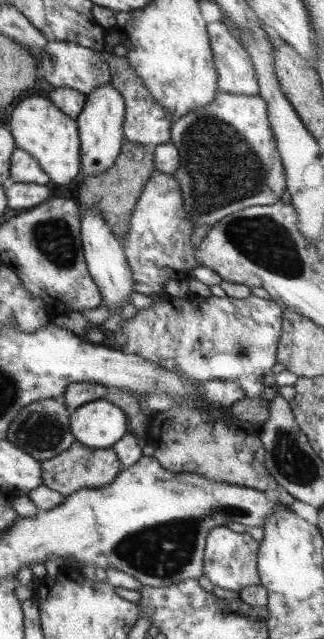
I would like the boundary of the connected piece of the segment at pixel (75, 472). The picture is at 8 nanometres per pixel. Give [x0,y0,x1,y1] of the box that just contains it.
[40,441,123,497]

